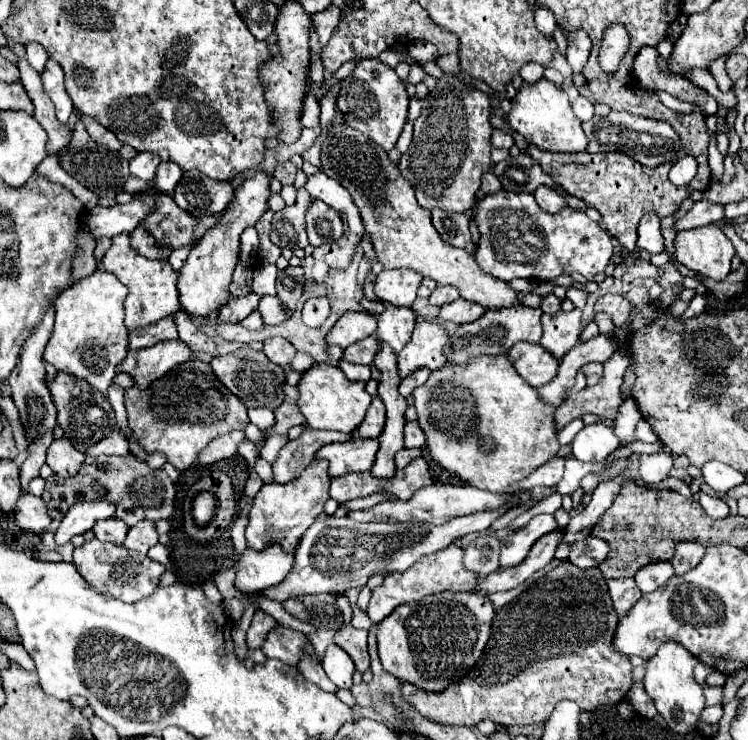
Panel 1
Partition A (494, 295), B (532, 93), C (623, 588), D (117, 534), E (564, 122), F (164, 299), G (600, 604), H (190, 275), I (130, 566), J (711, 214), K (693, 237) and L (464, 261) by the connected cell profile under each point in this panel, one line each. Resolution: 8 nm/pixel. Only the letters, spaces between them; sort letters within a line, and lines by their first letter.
A L
B E
C
D
F
G
H
I
J
K

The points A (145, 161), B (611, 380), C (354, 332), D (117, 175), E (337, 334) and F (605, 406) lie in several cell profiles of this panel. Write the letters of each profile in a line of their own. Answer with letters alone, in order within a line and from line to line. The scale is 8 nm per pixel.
A
B F
C E
D

